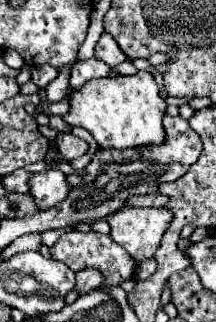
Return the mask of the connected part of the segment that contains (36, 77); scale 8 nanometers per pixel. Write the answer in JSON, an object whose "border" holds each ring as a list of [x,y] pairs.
{"border":[[[48,65],[31,66],[31,79],[40,88],[45,88],[59,74],[59,71]]]}

